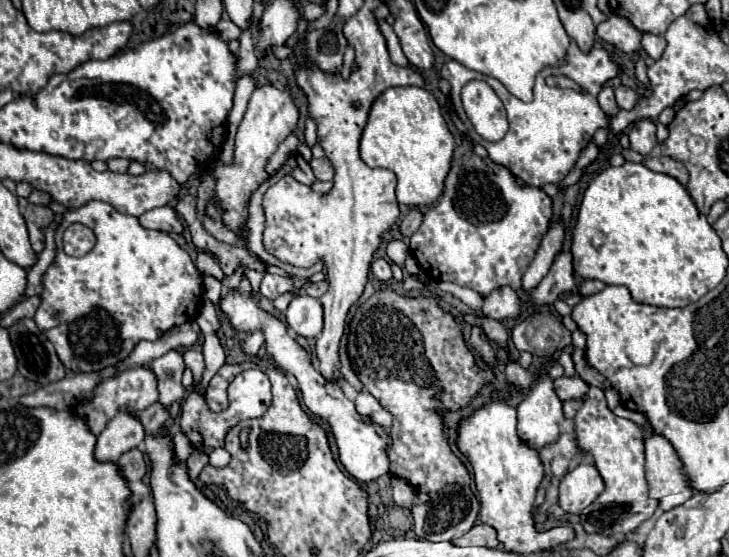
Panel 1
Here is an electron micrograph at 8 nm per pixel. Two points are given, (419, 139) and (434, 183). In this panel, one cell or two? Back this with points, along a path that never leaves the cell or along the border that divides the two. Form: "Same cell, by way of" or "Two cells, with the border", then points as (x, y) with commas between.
Same cell, by way of (427, 162), (430, 181)

